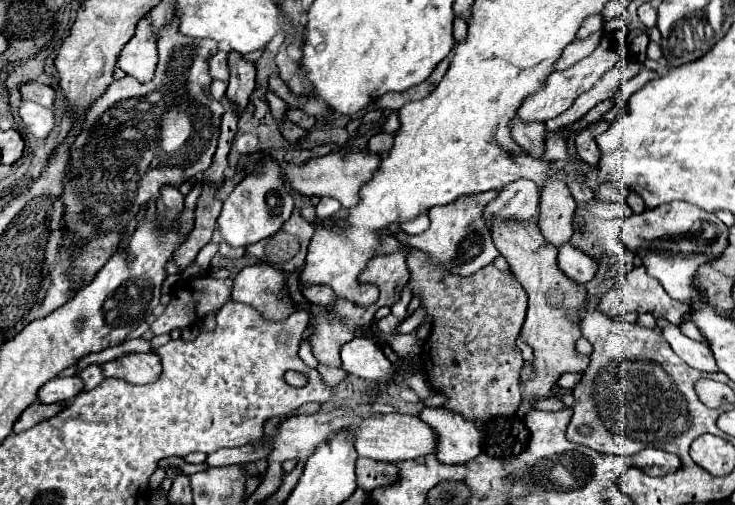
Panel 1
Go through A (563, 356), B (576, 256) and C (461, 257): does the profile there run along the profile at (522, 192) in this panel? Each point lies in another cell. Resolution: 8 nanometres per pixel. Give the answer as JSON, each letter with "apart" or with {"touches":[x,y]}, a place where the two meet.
{"A":{"touches":[511,218]},"B":"apart","C":{"touches":[486,206]}}

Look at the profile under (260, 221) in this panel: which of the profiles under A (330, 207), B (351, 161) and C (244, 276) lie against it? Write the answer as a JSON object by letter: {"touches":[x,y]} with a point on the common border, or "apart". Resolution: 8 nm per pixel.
{"A":"apart","B":{"touches":[281,176]},"C":"apart"}

